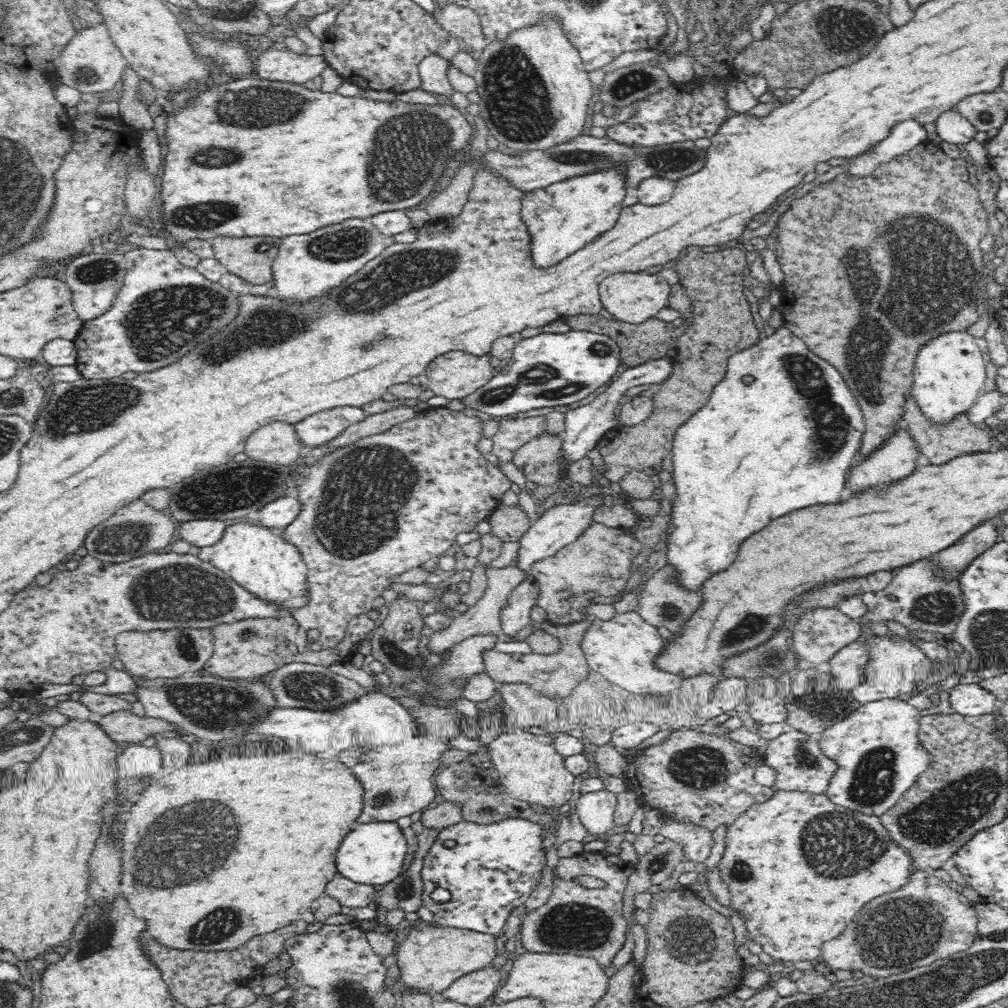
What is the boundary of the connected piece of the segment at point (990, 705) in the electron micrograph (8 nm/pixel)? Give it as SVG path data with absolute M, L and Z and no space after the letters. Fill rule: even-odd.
M976 683L958 684L949 690L950 706L962 716L991 714L999 705L997 698Z

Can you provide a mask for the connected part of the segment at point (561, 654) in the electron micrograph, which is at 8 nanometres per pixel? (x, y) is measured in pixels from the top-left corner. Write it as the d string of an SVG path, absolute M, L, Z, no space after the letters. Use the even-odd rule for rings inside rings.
M531 619L528 626L534 629L542 628L542 630L550 632L552 636L556 636L560 640L561 649L554 654L547 655L534 652L525 655L511 655L496 650L488 650L488 652L484 652L488 677L492 678L496 684L526 684L546 698L570 696L572 690L580 682L584 682L590 674L591 669L580 645L583 642L584 632L588 630L590 624L592 622L588 622L588 620L581 620L581 622L568 625L555 625L550 621L541 625Z

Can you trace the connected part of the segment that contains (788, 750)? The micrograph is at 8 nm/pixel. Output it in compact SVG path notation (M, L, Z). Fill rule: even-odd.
M792 728L785 729L785 732L776 740L768 742L768 748L764 750L763 763L776 771L775 785L779 790L808 792L810 794L825 794L836 768L835 762L821 753L817 737Z

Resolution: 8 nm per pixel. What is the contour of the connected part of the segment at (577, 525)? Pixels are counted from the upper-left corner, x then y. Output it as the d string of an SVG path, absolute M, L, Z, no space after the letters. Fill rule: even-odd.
M592 496L576 504L565 503L565 500L560 500L554 507L543 512L536 522L531 524L531 527L517 540L518 556L514 559L514 564L518 566L518 570L530 574L533 564L540 562L540 559L554 556L556 552L560 552L564 546L572 544L578 536L588 530L593 521L593 510L596 505L604 503L602 496Z

